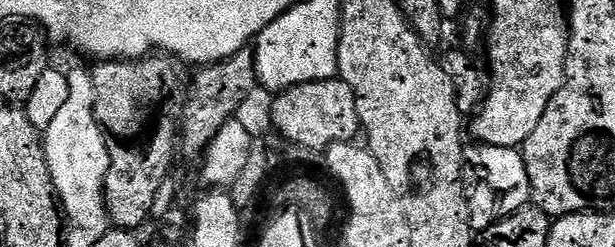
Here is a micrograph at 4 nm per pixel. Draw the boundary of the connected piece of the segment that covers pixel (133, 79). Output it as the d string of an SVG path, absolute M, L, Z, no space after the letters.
M150 54L135 60L107 60L98 63L92 69L93 85L95 86L95 118L99 122L102 132L105 134L107 142L107 150L110 152L110 169L107 170L105 180L105 204L109 222L113 228L123 228L126 230L137 230L141 223L148 221L153 215L153 207L155 206L156 195L159 194L159 188L163 186L163 182L170 179L173 168L173 148L175 152L175 110L173 114L173 95L177 92L177 72L173 69L174 61L166 58L161 54Z

